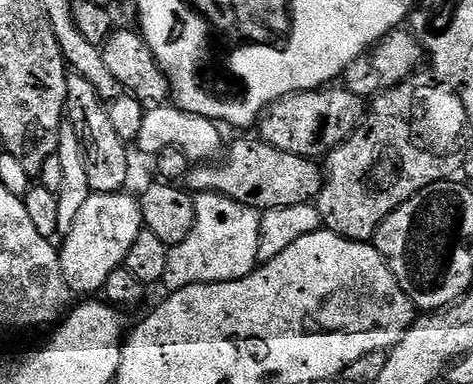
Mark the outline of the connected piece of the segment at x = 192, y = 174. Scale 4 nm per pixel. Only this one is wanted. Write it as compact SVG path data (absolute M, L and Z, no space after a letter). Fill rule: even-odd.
M262 139L254 140L233 142L231 150L230 145L226 150L227 158L225 153L218 162L219 166L215 166L215 163L196 164L185 178L186 188L195 195L203 192L220 193L260 211L273 207L306 205L318 198L324 178L318 160L289 155L289 151L267 145Z

